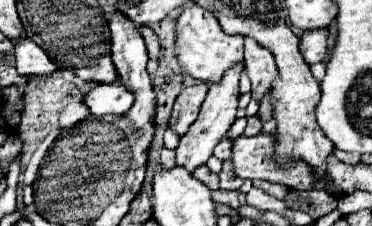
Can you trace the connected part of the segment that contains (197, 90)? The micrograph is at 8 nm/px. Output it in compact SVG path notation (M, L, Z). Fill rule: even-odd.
M202 83L202 85L194 85L194 87L184 87L182 93L178 95L178 99L174 103L174 111L168 121L168 127L178 137L182 137L188 131L188 127L196 121L206 93L208 93L208 83Z

